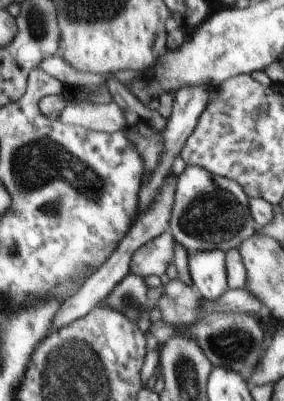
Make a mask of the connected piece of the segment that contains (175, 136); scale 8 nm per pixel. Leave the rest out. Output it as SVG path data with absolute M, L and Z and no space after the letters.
M196 85L195 87L182 87L178 92L175 92L173 109L170 116L167 118L166 128L163 132L165 146L159 160L159 165L149 177L147 183L141 185L139 192L139 214L145 213L147 206L155 199L158 189L162 186L164 179L171 172L172 162L174 162L175 156L181 154L186 139L195 129L200 115L204 112L204 109L209 103L209 86L210 85Z

